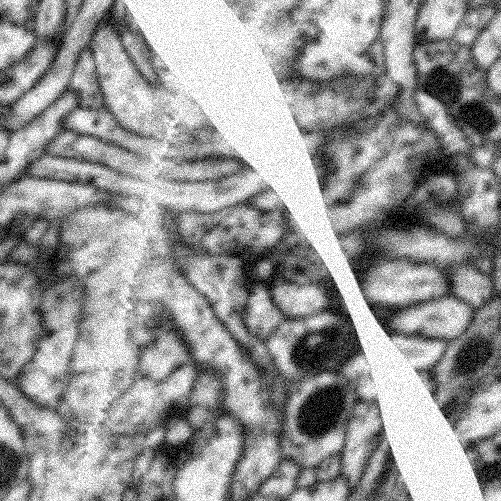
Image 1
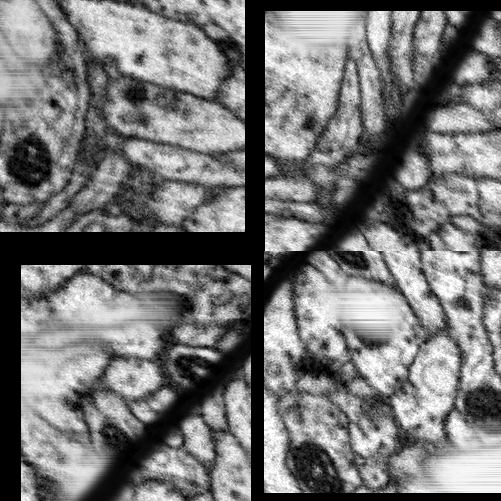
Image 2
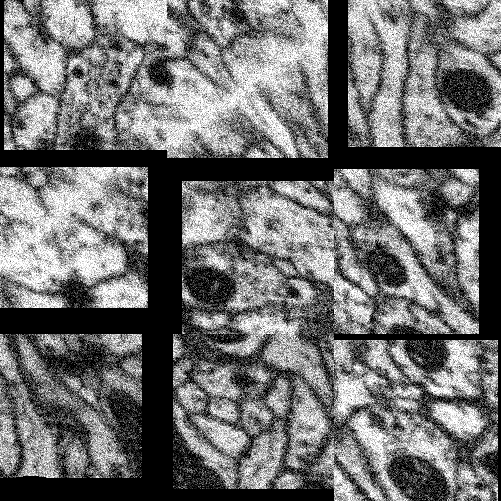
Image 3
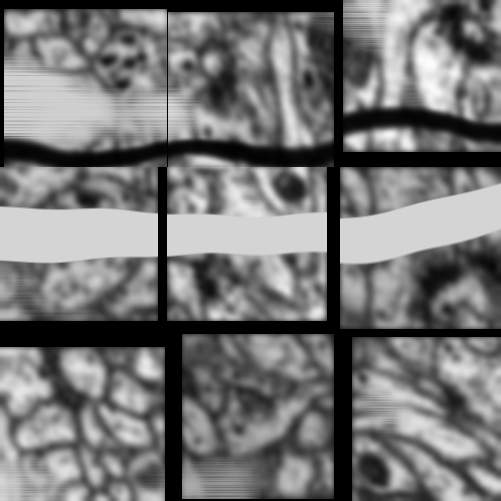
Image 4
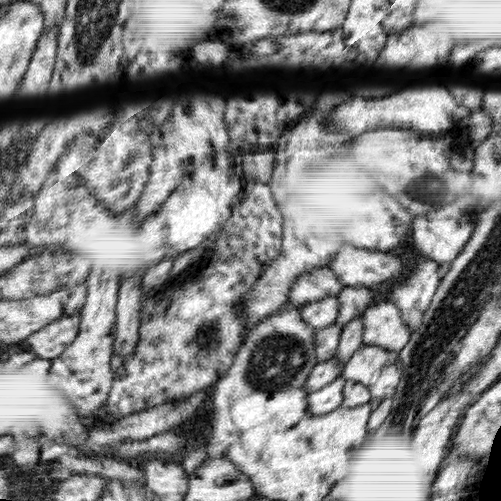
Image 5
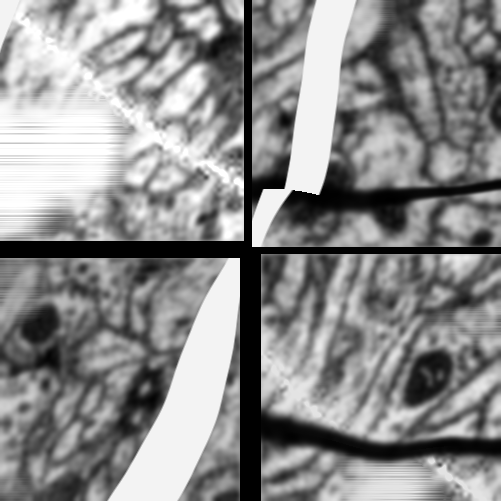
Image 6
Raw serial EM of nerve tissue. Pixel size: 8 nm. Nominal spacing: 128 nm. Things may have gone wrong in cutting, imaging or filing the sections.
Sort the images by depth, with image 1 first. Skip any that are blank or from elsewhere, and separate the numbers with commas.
1, 2, 3, 4, 5, 6

